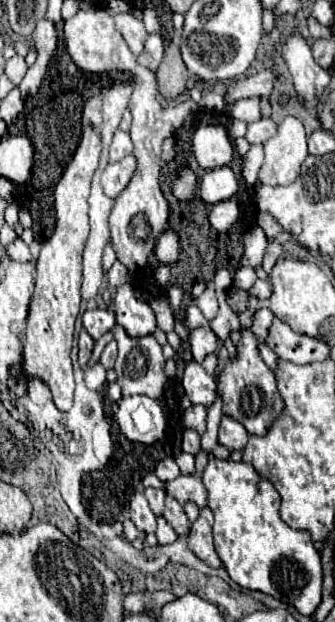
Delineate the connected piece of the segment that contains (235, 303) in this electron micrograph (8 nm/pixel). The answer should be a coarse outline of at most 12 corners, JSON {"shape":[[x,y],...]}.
{"shape":[[233,288],[227,302],[235,312],[243,312],[249,294]]}

